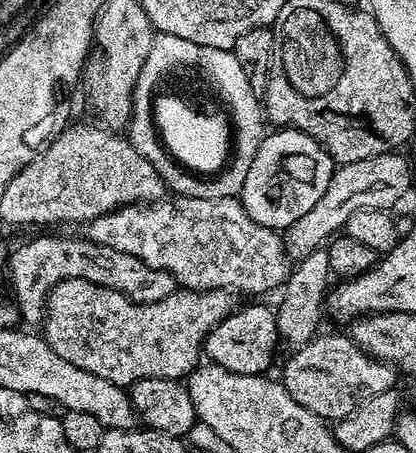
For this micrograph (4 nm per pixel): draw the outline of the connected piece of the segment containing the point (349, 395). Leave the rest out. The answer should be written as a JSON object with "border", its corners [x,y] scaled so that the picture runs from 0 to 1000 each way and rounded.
{"border":[[[762,735],[733,764],[704,770],[683,808],[683,854],[726,901],[781,927],[815,927],[849,914],[880,883],[954,850],[950,808],[889,788],[834,735]]]}

